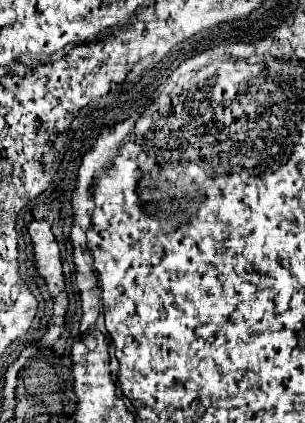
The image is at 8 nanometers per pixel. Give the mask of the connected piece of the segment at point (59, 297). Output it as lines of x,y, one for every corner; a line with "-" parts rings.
32,221
28,231
30,231
32,243
34,243
38,273
40,273
40,277
46,279
48,291
54,299
54,315
52,315
50,325
64,327
64,317
68,311
68,293
66,293
66,285
64,285
58,243
46,221

